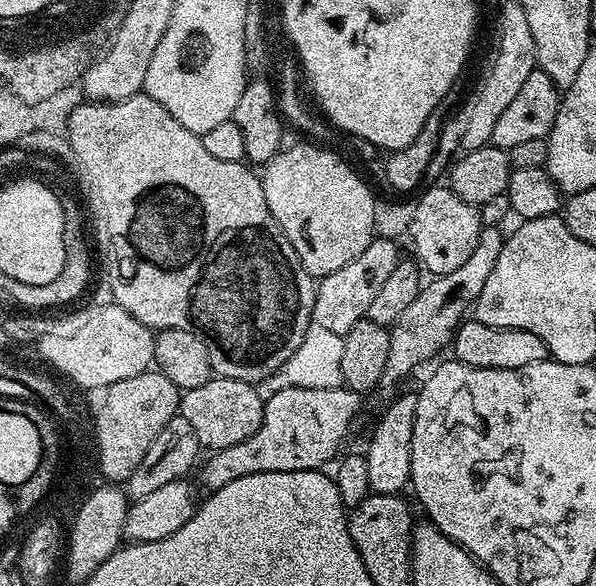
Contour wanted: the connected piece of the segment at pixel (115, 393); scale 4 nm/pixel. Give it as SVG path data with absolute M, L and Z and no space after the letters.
M151 368L136 376L128 376L128 380L116 380L116 384L105 387L102 396L102 403L96 406L101 415L99 437L102 459L98 466L118 484L125 484L132 472L136 472L140 460L144 460L148 448L152 448L152 440L156 440L156 436L160 436L160 432L164 432L167 424L179 413L180 391L161 370Z

